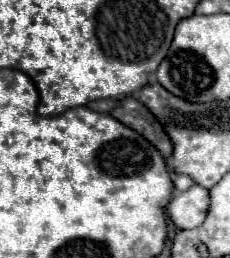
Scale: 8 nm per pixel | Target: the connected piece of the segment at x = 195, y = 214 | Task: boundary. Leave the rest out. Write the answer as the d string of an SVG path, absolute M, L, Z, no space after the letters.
M195 184L185 192L177 192L165 212L177 228L197 228L207 214L207 190Z

